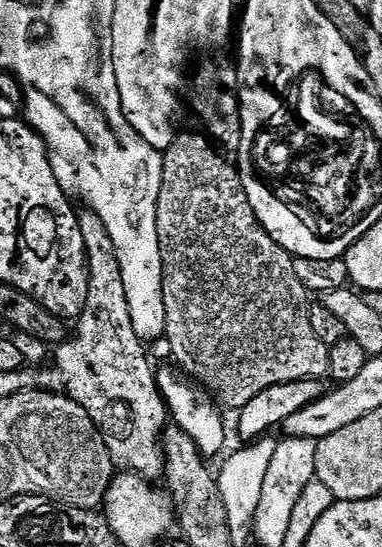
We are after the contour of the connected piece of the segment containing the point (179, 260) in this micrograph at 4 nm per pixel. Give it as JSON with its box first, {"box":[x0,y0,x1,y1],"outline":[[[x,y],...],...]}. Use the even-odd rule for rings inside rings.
{"box":[156,64,330,410],"outline":[[[200,64],[195,72],[196,77],[190,80],[192,125],[163,153],[164,173],[156,207],[164,267],[164,336],[175,363],[197,385],[207,389],[225,409],[239,410],[270,386],[327,377],[330,354],[310,326],[310,293],[294,274],[294,257],[266,234],[254,214],[253,200],[246,198],[233,157],[241,123],[236,124],[232,112],[224,112],[228,104],[208,104],[208,68]]]}

